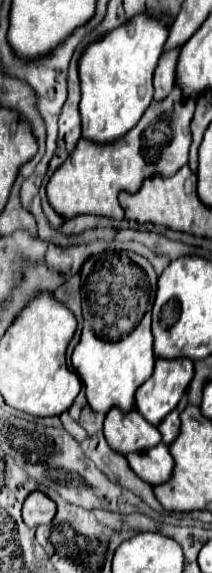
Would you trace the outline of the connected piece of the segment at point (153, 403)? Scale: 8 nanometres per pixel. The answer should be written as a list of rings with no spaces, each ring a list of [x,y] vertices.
[[[158,357],[152,377],[136,391],[136,409],[152,425],[158,425],[178,405],[192,375],[194,369],[190,359]]]

